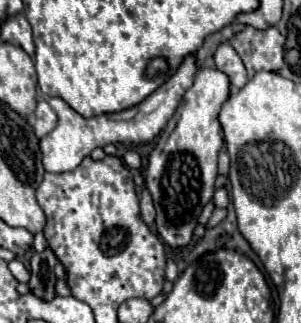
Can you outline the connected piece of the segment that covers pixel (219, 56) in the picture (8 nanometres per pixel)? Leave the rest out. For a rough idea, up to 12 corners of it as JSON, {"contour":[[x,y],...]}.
{"contour":[[230,43],[216,53],[216,69],[230,77],[232,87],[248,83],[246,67]]}

